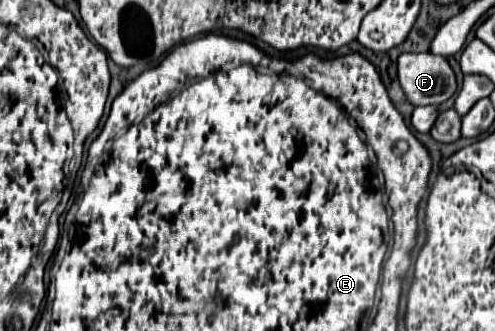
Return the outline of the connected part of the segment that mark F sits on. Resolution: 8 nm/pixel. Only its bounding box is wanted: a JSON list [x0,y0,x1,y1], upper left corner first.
[398,54,456,106]

